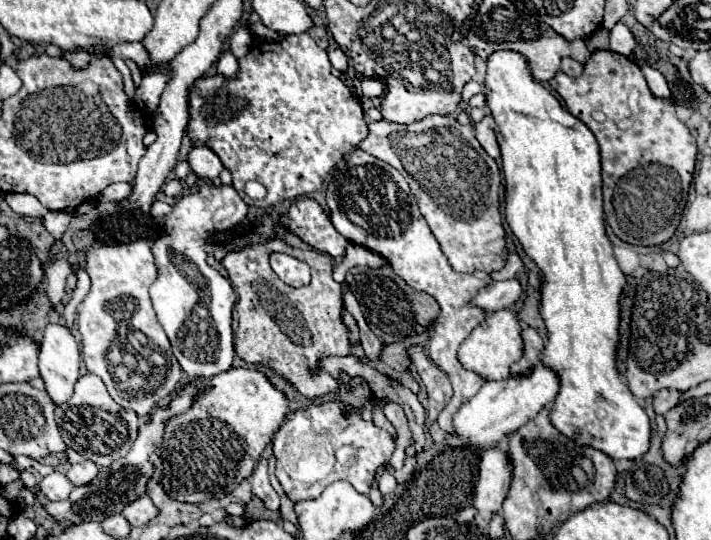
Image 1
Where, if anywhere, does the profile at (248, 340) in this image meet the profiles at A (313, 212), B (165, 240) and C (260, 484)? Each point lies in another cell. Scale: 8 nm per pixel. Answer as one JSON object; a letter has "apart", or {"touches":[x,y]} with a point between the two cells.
{"A":{"touches":[323,252]},"B":{"touches":[235,291]},"C":"apart"}

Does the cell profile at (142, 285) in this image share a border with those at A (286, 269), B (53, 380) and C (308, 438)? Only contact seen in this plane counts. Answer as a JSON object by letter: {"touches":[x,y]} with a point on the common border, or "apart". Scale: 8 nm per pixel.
{"A":"apart","B":{"touches":[80,356]},"C":"apart"}

